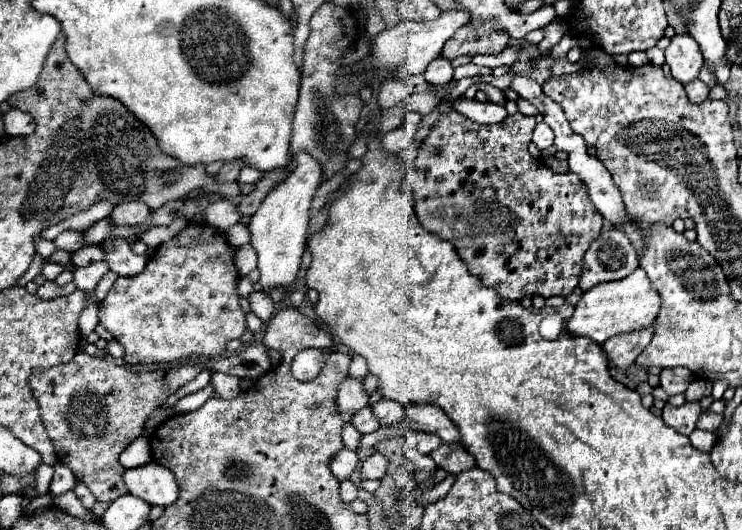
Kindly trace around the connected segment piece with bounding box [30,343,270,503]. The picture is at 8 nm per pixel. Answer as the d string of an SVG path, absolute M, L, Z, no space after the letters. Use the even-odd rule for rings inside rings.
M252 343L236 355L208 361L206 365L186 363L168 371L134 373L122 365L106 363L100 357L90 357L80 351L70 363L56 365L42 371L42 375L32 375L30 389L40 403L42 421L58 451L58 461L66 463L98 501L110 503L128 493L122 481L126 469L118 461L120 453L142 435L148 415L156 407L162 407L172 393L192 381L202 369L222 371L240 379L258 379L270 371L270 359L266 357L264 343Z

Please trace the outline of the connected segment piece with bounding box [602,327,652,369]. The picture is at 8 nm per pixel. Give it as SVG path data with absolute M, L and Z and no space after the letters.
M652 327L642 331L632 331L626 335L614 335L606 339L606 343L602 343L602 349L612 365L626 369L636 361L636 357L644 351L650 339L652 339Z

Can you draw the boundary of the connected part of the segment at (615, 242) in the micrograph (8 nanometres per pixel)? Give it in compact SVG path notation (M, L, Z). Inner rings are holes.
M618 229L602 231L598 239L586 251L584 269L580 277L580 289L588 291L598 283L620 281L628 277L638 267L636 249L626 237L626 233Z

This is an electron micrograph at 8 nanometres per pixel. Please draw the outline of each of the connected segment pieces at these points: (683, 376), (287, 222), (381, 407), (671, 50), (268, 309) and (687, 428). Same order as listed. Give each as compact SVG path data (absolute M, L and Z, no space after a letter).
M682 367L662 369L662 373L660 373L660 387L662 387L668 395L684 393L690 383L692 383L692 375L690 375L690 371L686 371L686 369L682 369Z
M298 151L296 169L266 195L258 211L250 217L248 227L252 233L252 247L258 251L260 283L264 285L264 289L294 285L298 277L302 253L308 241L310 201L316 189L320 187L320 183L322 183L322 167L316 163L316 159L310 153Z
M380 399L378 403L372 405L372 411L374 411L374 415L382 427L398 425L404 417L404 407L400 403L390 401L390 399Z
M674 35L666 49L666 63L670 65L672 77L686 85L698 79L704 59L698 43L690 35Z
M252 293L250 297L250 307L252 307L252 313L256 317L260 317L262 321L268 321L276 309L274 301L270 297L266 297L266 293Z
M666 403L664 411L662 411L662 419L666 425L674 427L678 433L688 437L696 429L696 421L698 421L700 411L702 411L700 403L686 403L682 407L674 407L674 405Z

